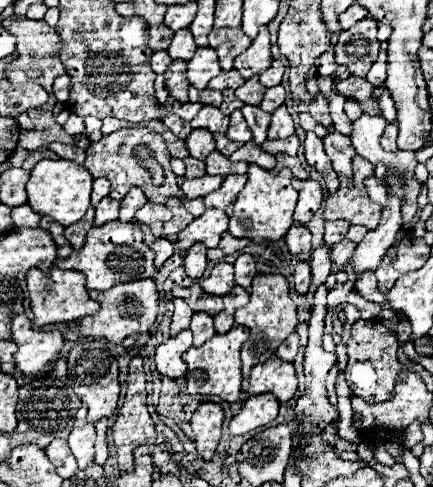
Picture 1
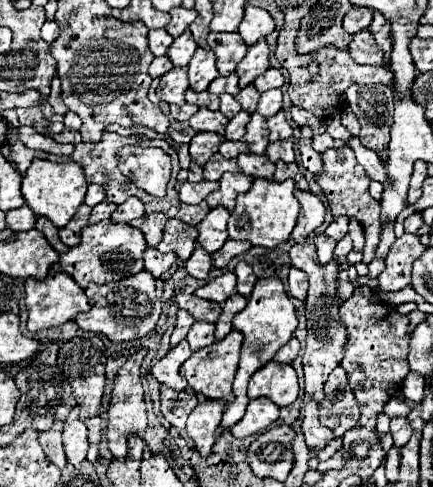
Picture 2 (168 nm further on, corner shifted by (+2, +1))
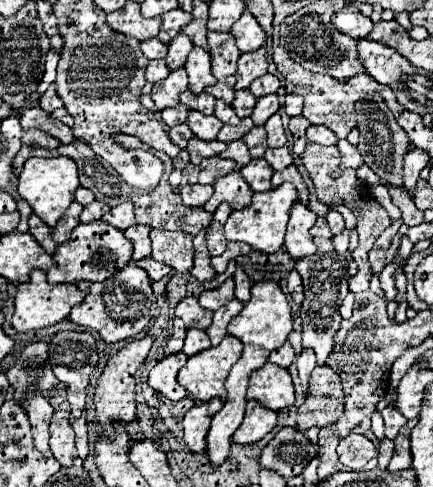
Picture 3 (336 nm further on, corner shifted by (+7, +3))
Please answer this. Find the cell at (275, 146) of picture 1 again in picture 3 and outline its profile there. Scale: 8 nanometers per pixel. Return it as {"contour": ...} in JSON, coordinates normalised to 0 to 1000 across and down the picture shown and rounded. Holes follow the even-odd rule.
{"contour":[[[649,300],[649,304],[617,304],[612,329],[626,337],[626,345],[654,349],[654,345],[663,345],[677,333],[677,320],[667,316],[663,300]]]}

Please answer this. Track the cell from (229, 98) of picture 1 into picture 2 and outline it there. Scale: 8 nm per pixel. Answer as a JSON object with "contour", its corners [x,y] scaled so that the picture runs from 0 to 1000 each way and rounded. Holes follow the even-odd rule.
{"contour":[[[513,193],[513,197],[508,197],[508,230],[513,230],[522,242],[540,242],[540,238],[554,230],[554,214],[540,205],[540,197]]]}

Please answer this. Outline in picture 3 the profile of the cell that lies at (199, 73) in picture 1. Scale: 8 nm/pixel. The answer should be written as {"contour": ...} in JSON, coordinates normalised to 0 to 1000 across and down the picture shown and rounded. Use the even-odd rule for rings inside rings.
{"contour":[[[446,99],[427,127],[427,144],[436,156],[436,185],[446,193],[469,189],[469,181],[497,172],[497,156],[487,152],[487,115],[469,99]]]}

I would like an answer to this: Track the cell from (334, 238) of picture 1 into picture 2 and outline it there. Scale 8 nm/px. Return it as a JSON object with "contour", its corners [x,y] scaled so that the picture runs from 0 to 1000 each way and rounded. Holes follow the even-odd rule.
{"contour":[[[785,444],[785,448],[776,448],[758,468],[753,468],[753,485],[762,485],[762,489],[776,489],[776,493],[790,493],[794,485],[799,485],[799,476],[804,476],[804,444]]]}

